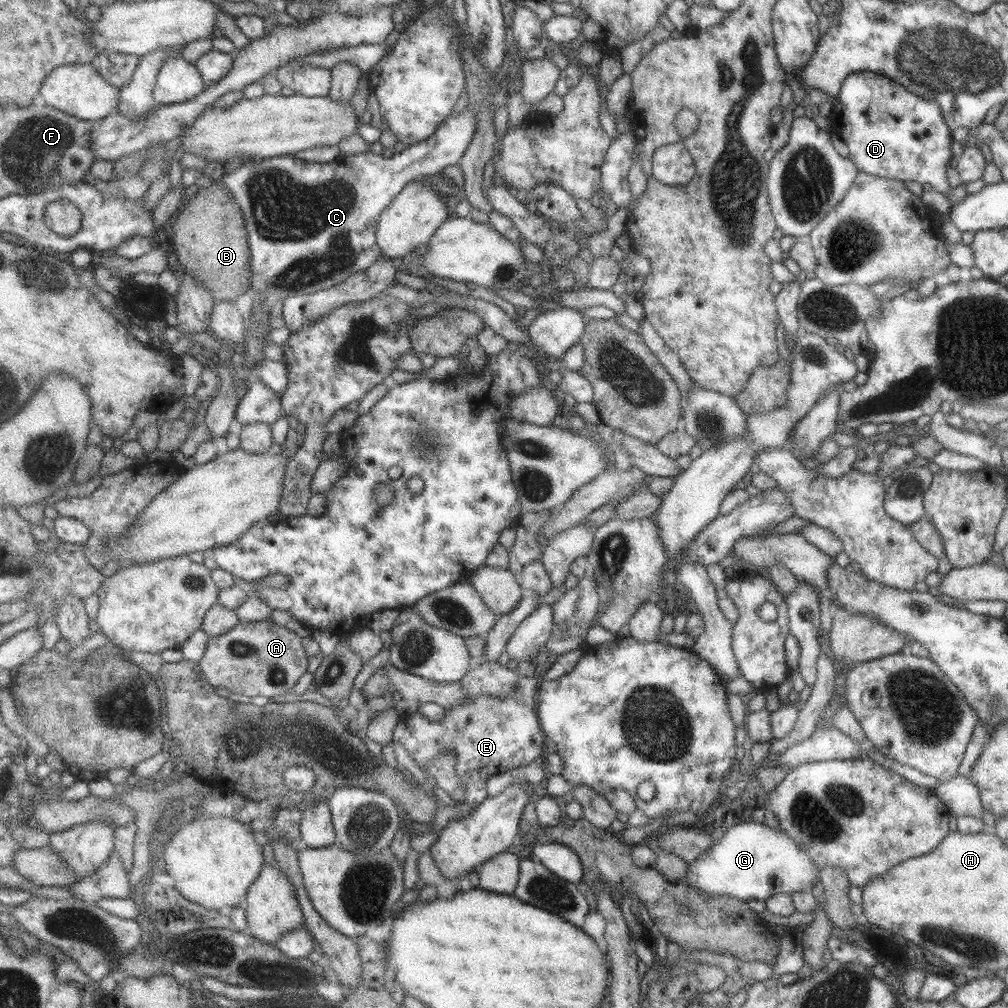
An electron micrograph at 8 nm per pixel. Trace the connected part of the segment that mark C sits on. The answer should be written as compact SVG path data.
M467 106L460 113L453 114L427 140L395 152L389 158L368 151L345 154L321 164L283 155L251 160L229 174L223 174L224 186L235 196L248 227L253 256L249 288L254 296L263 295L267 299L273 310L273 330L287 328L284 320L286 298L331 288L349 275L372 267L381 257L387 257L377 241L381 216L411 182L421 182L429 175L440 176L447 166L459 165L477 134L477 122L477 109Z

